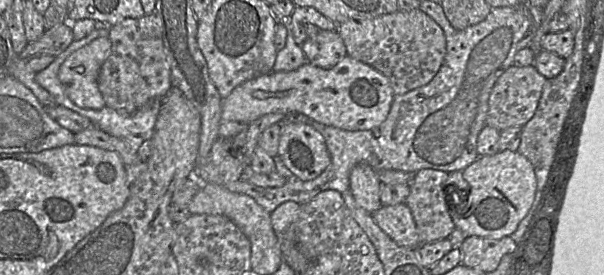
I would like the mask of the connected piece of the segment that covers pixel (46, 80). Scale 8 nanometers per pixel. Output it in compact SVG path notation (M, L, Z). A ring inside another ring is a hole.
M97 28L93 30L89 35L80 39L74 40L66 50L64 50L61 54L55 57L54 61L44 70L36 73L35 81L44 89L46 89L52 97L63 97L64 99L72 102L69 97L66 95L59 79L58 72L62 65L62 63L76 50L84 47L89 44L91 41L98 37L108 36L109 31L105 31L105 28Z

